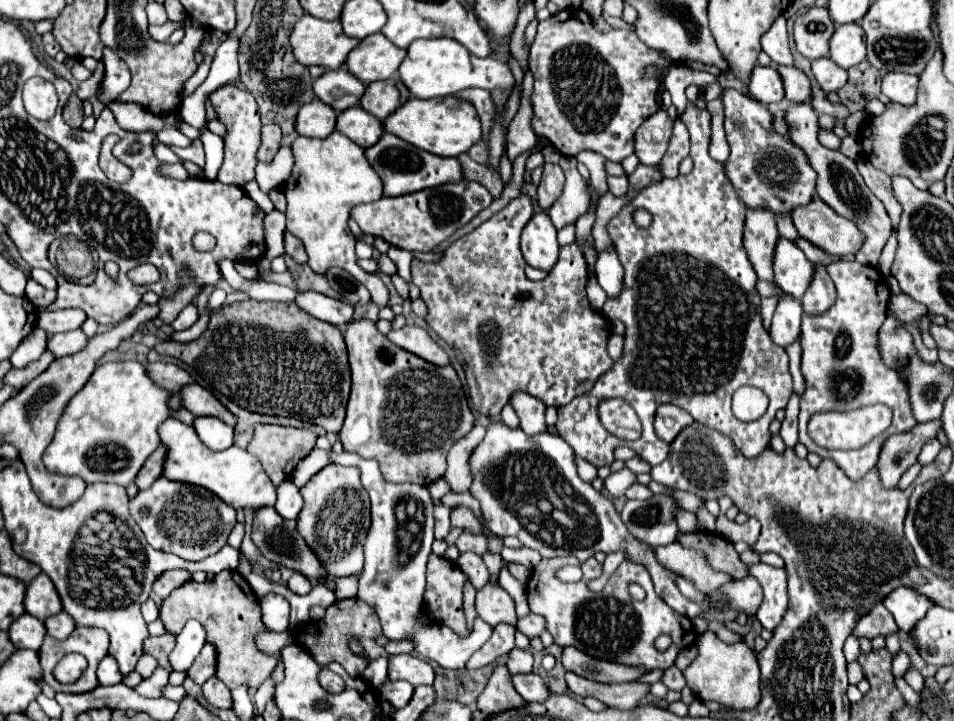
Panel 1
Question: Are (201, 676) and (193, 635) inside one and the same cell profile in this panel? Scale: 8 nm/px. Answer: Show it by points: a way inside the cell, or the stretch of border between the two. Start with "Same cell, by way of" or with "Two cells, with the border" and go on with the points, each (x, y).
Two cells, with the border (189, 671), (203, 646), (208, 643)

